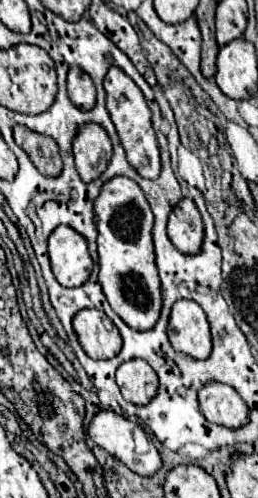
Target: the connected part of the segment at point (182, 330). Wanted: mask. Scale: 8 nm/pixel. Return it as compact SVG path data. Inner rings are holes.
M179 299L171 307L167 337L175 351L193 359L207 359L211 353L211 333L203 309L189 299Z

